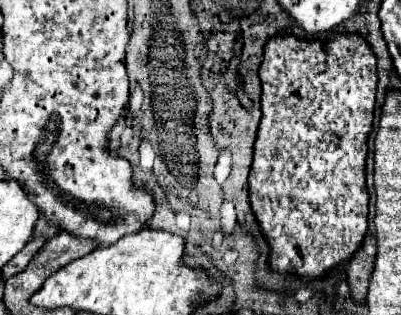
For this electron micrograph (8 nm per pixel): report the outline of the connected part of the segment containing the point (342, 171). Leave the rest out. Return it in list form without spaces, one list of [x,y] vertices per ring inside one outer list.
[[[277,33],[275,37],[269,37],[265,43],[265,57],[259,69],[261,77],[261,125],[255,141],[255,157],[251,165],[251,175],[249,175],[249,187],[251,187],[251,207],[253,213],[261,225],[263,235],[269,241],[271,255],[269,255],[269,265],[273,271],[281,275],[297,275],[301,279],[319,279],[323,273],[339,265],[341,261],[349,261],[351,255],[361,247],[363,237],[367,233],[367,213],[369,213],[369,193],[365,185],[365,157],[367,157],[367,135],[371,131],[373,123],[373,109],[375,109],[375,87],[377,87],[377,59],[373,49],[367,45],[367,41],[353,33],[339,33],[339,35],[329,35],[327,39],[313,37],[313,39],[299,39],[291,33]]]

